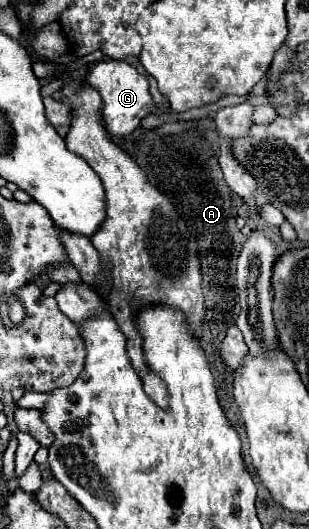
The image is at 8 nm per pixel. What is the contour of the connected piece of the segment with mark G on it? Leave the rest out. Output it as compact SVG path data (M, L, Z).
M101 60L93 64L87 72L85 82L101 94L101 120L109 136L127 136L131 134L143 116L149 114L153 98L149 94L149 82L133 66L123 60Z

